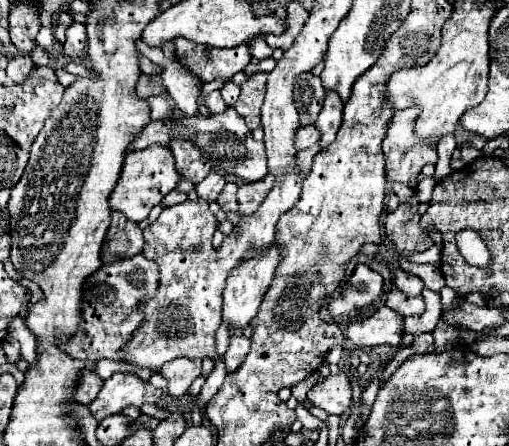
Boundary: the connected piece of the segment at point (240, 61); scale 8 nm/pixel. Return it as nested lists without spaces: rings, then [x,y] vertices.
[[[178,38],[174,44],[176,60],[196,74],[200,82],[232,80],[232,76],[242,72],[252,60],[248,44],[234,48],[212,48],[206,44],[194,44],[186,38]]]

